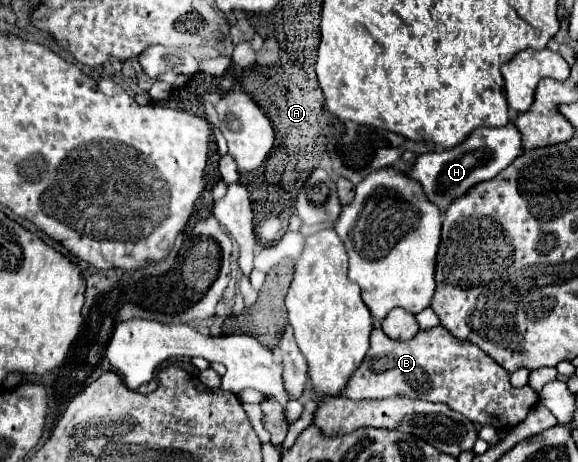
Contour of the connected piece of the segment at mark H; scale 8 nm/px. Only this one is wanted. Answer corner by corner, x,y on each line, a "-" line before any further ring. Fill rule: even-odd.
512,123
496,129
480,127
454,149
420,155
412,169
408,171
408,177
422,185
422,191
430,203
434,203
440,211
446,211
456,197
462,197
478,183
496,177
504,167
508,167
518,157
520,151
522,151
520,133
514,129

